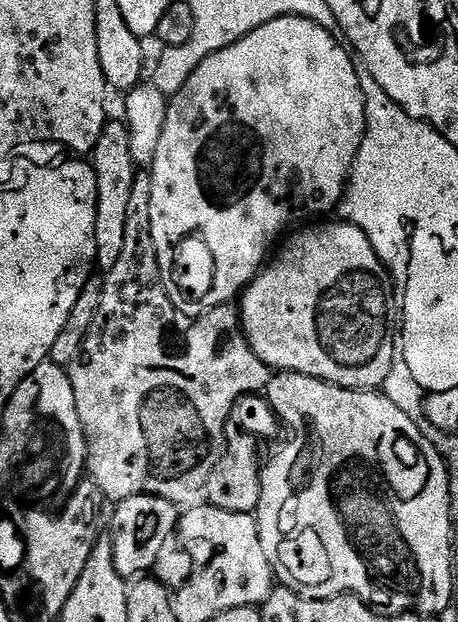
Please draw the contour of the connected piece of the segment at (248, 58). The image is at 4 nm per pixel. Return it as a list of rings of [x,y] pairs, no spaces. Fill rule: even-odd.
[[[279,17],[267,21],[265,25],[250,31],[230,47],[202,59],[194,75],[186,79],[182,91],[171,94],[165,126],[158,141],[157,153],[150,166],[152,174],[150,227],[158,255],[160,282],[170,303],[174,303],[179,313],[191,318],[200,317],[203,313],[209,313],[214,307],[235,302],[243,294],[245,287],[264,268],[270,257],[268,249],[277,248],[281,240],[280,232],[291,221],[304,221],[307,217],[323,218],[320,216],[330,212],[331,209],[333,212],[344,197],[344,190],[348,188],[348,175],[352,171],[352,164],[358,155],[358,147],[366,131],[366,107],[360,83],[362,75],[359,70],[356,71],[352,63],[353,54],[343,44],[340,46],[332,35],[334,35],[332,29],[323,29],[308,17]]]

